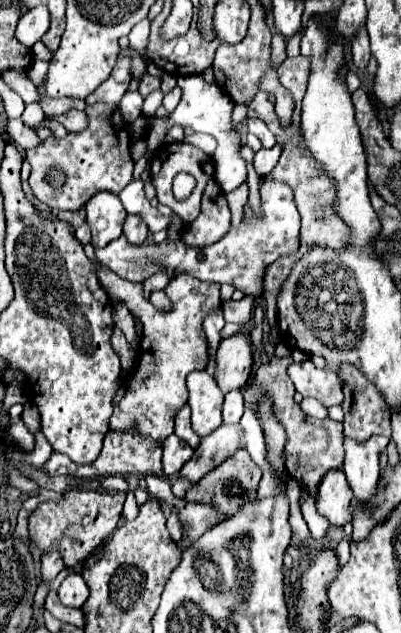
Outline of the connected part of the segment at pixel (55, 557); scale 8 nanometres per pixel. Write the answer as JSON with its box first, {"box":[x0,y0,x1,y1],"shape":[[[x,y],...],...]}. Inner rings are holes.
{"box":[42,553,64,579],"shape":[[[58,553],[42,555],[42,579],[56,579],[56,575],[62,571],[64,563],[60,561]]]}

